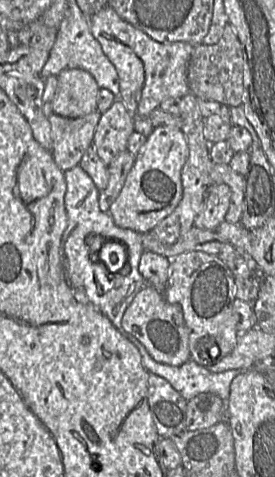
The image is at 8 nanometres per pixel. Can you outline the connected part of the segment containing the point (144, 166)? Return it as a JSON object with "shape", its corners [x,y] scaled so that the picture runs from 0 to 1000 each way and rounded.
{"shape":[[[560,268],[491,327],[491,340],[393,447],[436,478],[542,488],[629,444],[662,415],[658,358],[684,329],[684,302],[658,270]]]}

